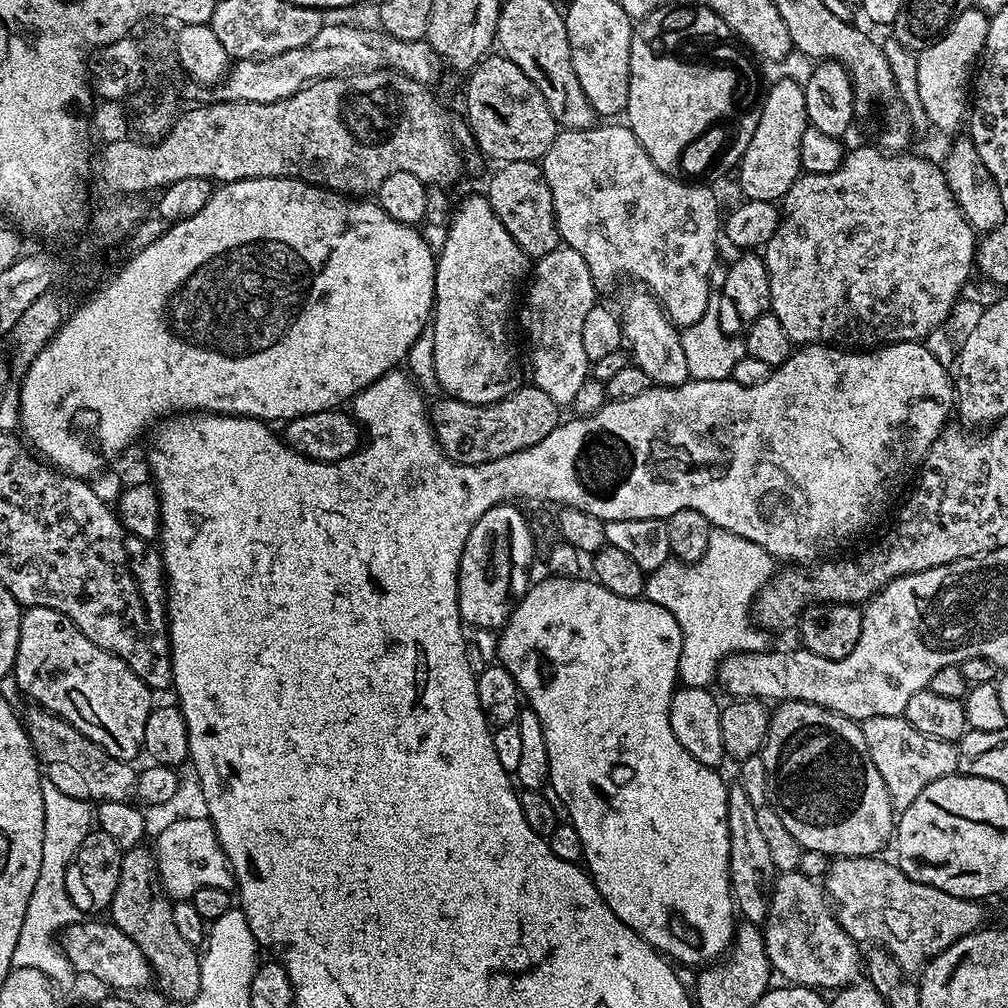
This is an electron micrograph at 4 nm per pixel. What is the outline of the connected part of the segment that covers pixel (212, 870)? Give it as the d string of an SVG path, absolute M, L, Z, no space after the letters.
M200 816L172 820L156 836L156 872L160 875L161 886L173 901L191 900L195 892L202 890L202 886L231 889L234 884L232 868L218 842L218 834L211 820Z

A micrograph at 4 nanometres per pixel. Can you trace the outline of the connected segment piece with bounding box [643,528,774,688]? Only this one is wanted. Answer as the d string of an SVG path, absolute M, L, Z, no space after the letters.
M718 528L710 534L710 546L706 546L706 554L702 554L697 564L684 564L681 560L670 558L658 566L658 570L647 573L643 595L658 606L670 610L670 614L674 614L674 622L678 622L678 630L682 630L684 641L678 662L678 680L683 687L708 688L711 680L713 683L717 679L720 663L727 656L735 652L762 652L769 647L769 637L754 623L751 610L756 595L774 575L772 564L774 558L762 550L762 546Z

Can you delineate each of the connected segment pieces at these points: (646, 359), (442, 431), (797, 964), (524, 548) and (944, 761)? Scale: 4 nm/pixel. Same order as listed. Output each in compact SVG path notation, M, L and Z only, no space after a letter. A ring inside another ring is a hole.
M647 290L632 292L624 300L624 312L619 313L620 328L624 332L624 344L630 360L640 368L653 385L661 388L682 386L690 378L686 370L686 353L680 341L681 329L668 319L664 308Z
M521 386L505 400L494 404L467 404L461 400L443 399L431 405L432 428L441 450L459 464L485 464L526 450L542 442L542 438L562 422L561 405L535 386Z
M801 871L782 872L772 884L772 897L768 903L768 916L764 919L762 931L766 954L773 969L785 976L787 983L801 988L839 990L853 983L862 972L862 948L836 921L836 913L821 885L813 877Z
M515 503L496 504L470 530L460 559L458 606L460 619L476 628L503 629L516 603L528 593L528 567L532 564L532 532Z
M905 715L866 718L860 724L860 729L862 738L866 738L866 750L870 750L870 758L874 758L874 766L878 766L882 782L886 782L890 802L897 813L905 812L914 798L918 798L918 794L930 786L930 782L957 775L957 742L943 741L942 738L931 737L930 734L916 730Z

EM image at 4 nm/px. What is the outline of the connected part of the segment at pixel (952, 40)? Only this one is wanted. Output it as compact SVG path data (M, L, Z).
M971 6L965 7L948 31L919 53L916 65L920 109L933 129L936 127L940 132L952 132L963 120L965 123L970 108L970 81L984 51L989 19L989 13Z

